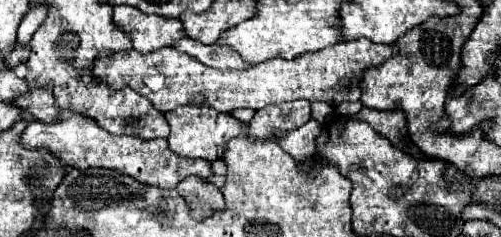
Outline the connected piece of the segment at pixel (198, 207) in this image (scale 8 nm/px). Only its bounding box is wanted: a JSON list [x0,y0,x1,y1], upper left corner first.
[177,177,225,219]

